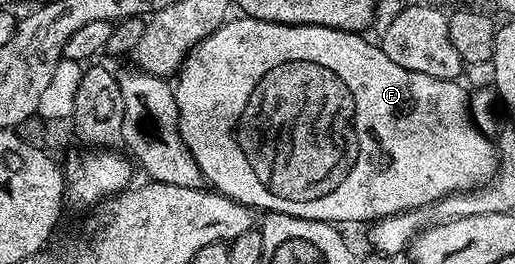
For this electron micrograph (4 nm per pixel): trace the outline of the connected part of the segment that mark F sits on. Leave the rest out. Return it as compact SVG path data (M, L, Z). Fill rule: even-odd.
M233 17L222 27L215 29L215 33L208 35L202 43L198 43L186 55L179 68L175 90L177 124L191 157L195 157L195 165L199 165L202 180L212 190L258 212L314 219L334 225L369 225L378 219L386 219L389 215L398 215L436 199L456 195L459 191L471 191L485 186L497 174L499 152L494 140L489 140L485 136L486 132L470 118L470 96L460 87L460 82L427 77L427 73L411 73L411 69L395 65L395 61L391 61L391 57L387 57L387 53L383 53L376 42L368 43L365 37L361 33L326 27L289 27L285 23Z

